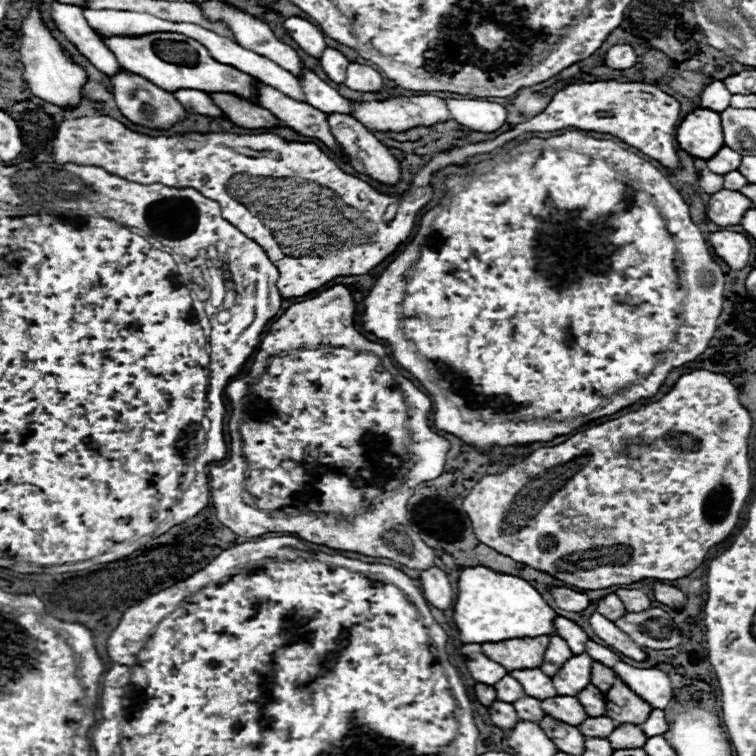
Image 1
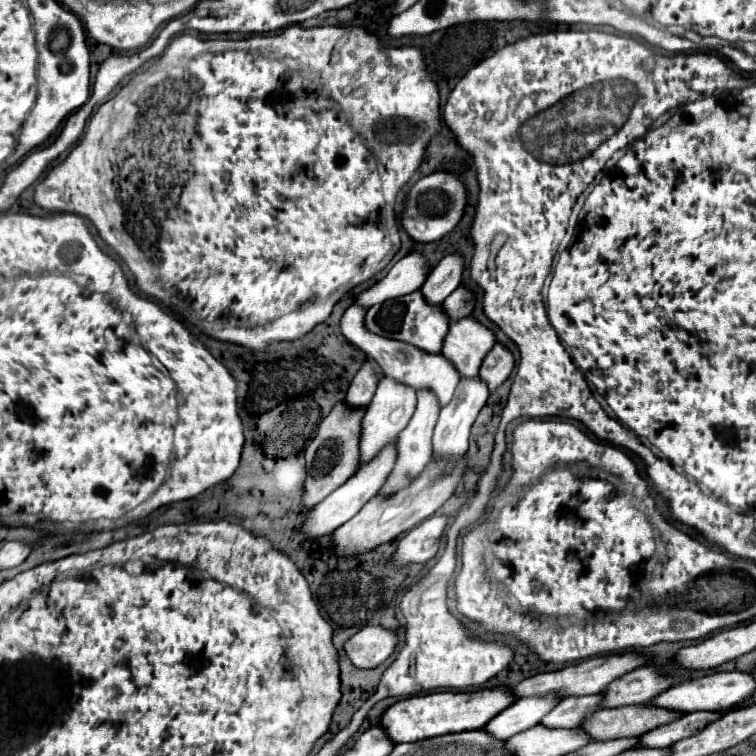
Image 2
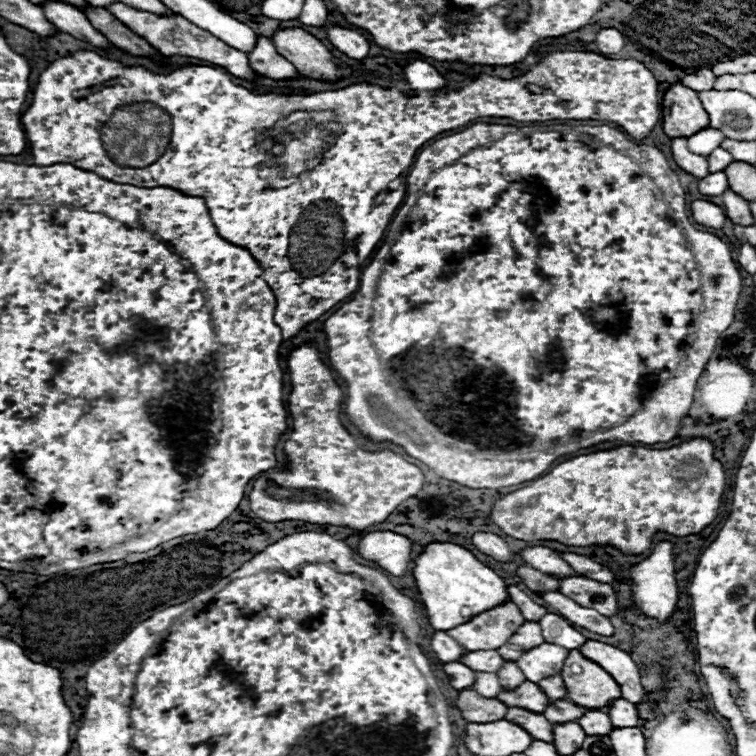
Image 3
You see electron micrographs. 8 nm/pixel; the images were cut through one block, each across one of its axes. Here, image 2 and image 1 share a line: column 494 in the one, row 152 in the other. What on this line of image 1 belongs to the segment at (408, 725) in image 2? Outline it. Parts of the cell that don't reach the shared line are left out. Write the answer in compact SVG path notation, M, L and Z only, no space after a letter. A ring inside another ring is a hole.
M696 108L680 122L676 140L680 148L694 158L712 158L724 146L720 114L714 110Z

